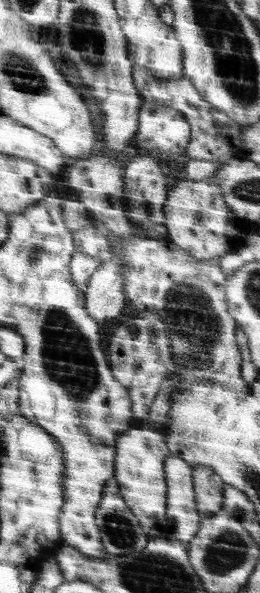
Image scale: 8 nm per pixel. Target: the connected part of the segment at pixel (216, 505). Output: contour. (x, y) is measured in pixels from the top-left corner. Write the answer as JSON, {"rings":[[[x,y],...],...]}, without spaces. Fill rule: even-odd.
{"rings":[[[212,466],[195,467],[198,510],[202,519],[208,519],[225,508],[228,485],[229,483]]]}

